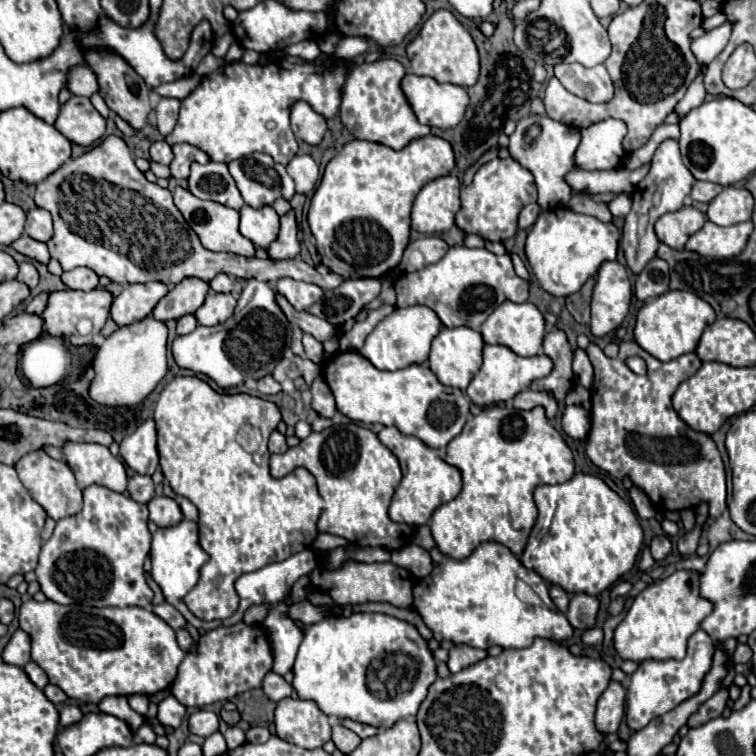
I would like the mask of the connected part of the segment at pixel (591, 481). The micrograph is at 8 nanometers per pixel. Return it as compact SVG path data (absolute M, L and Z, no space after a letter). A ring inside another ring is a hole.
M578 472L568 482L538 486L534 500L540 516L520 562L536 570L546 582L570 594L586 592L598 596L634 566L644 540L642 526L632 506L598 476Z

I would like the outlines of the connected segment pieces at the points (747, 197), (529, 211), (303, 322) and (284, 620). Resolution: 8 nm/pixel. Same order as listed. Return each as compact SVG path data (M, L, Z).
M726 186L710 204L708 204L708 220L718 226L732 226L738 222L746 222L752 218L754 198L746 188Z
M528 204L522 212L520 212L520 218L518 218L518 230L528 230L534 220L538 218L540 214L540 206L538 204Z
M276 292L276 304L284 310L284 314L286 314L288 320L292 320L294 324L298 324L298 326L302 328L302 332L312 334L312 336L314 336L316 340L320 340L320 342L332 338L336 326L332 326L330 322L326 322L326 320L322 320L322 318L312 316L312 314L306 312L306 310L304 310L304 312L292 310L292 306L288 306L288 302L284 302L284 296L282 296L280 292Z
M274 606L272 612L268 614L268 618L262 622L262 626L266 628L266 632L270 636L270 644L272 644L272 652L274 652L272 670L284 676L294 666L298 646L300 646L304 634L298 630L296 622L292 622L282 612L284 612L282 606Z

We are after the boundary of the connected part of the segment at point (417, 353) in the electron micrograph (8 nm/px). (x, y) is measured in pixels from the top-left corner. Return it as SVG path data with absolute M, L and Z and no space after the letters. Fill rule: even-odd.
M428 306L396 308L390 316L376 324L376 328L366 336L360 354L370 360L378 370L400 370L410 364L424 364L428 360L430 342L440 330L440 318Z

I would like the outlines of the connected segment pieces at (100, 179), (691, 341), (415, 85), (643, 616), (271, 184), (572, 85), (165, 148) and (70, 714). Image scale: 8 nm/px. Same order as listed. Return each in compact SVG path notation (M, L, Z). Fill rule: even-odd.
M108 136L82 156L64 162L54 174L36 186L34 202L48 210L54 218L54 236L48 242L48 250L52 258L62 264L62 270L88 266L98 276L108 276L112 282L146 284L156 280L164 282L166 286L176 286L190 276L210 282L220 272L244 280L256 278L268 282L270 286L274 286L278 278L290 276L294 280L318 284L322 290L334 290L348 280L334 272L320 274L302 258L272 262L206 250L176 208L170 190L160 188L144 178L120 136ZM124 214L126 218L130 216L130 222L134 220L134 224L138 224L138 240L126 240L124 234L130 232L120 228Z
M670 290L650 302L646 302L636 316L636 326L634 326L634 340L654 358L668 362L672 358L678 358L682 354L694 352L698 346L698 340L708 324L716 320L714 310L708 302L702 298L682 292L682 290Z
M412 72L404 74L402 90L418 122L432 128L456 126L468 106L466 88L456 84L440 84L434 78L416 76Z
M678 570L642 590L614 632L614 646L624 660L682 660L688 638L712 612L712 602L700 598L700 572Z
M254 152L244 158L236 158L228 168L244 202L252 208L272 204L280 196L286 200L294 196L294 180L288 176L286 168L268 154Z
M560 62L554 66L554 76L566 90L588 102L608 102L614 94L614 86L604 64L586 68L578 62Z
M158 140L150 146L150 156L154 162L160 162L160 164L170 164L172 162L172 148L168 146L166 140Z
M60 704L58 706L58 714L60 714L60 728L66 728L70 724L76 724L82 718L82 712L78 706L74 704Z

